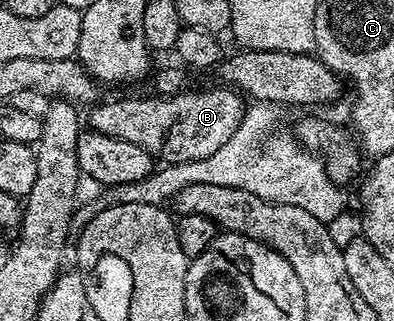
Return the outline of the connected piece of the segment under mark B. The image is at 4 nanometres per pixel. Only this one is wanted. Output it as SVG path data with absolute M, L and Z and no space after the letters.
M221 85L223 87L205 87L202 91L189 91L190 89L182 89L175 95L168 95L166 97L152 97L153 99L115 99L111 103L104 103L98 101L88 108L89 123L87 123L88 130L98 131L107 137L119 137L123 141L131 141L131 145L139 145L143 149L150 151L158 160L166 159L169 165L175 163L190 163L191 161L199 161L211 157L211 153L219 153L219 149L223 149L223 145L227 143L237 132L237 128L241 126L242 119L246 118L247 111L245 111L246 100L233 87L229 85Z

